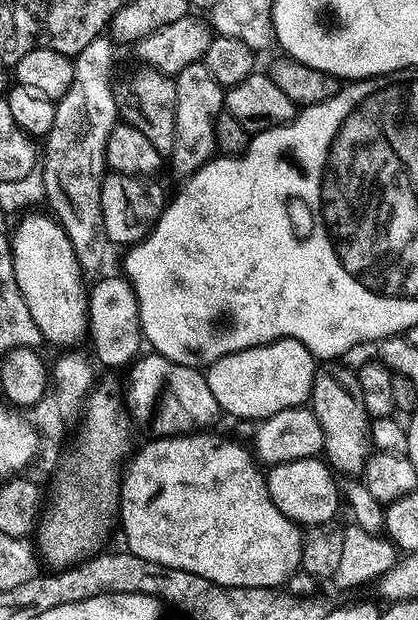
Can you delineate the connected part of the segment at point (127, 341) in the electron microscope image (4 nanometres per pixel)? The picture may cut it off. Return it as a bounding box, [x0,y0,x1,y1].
[87,274,145,368]

